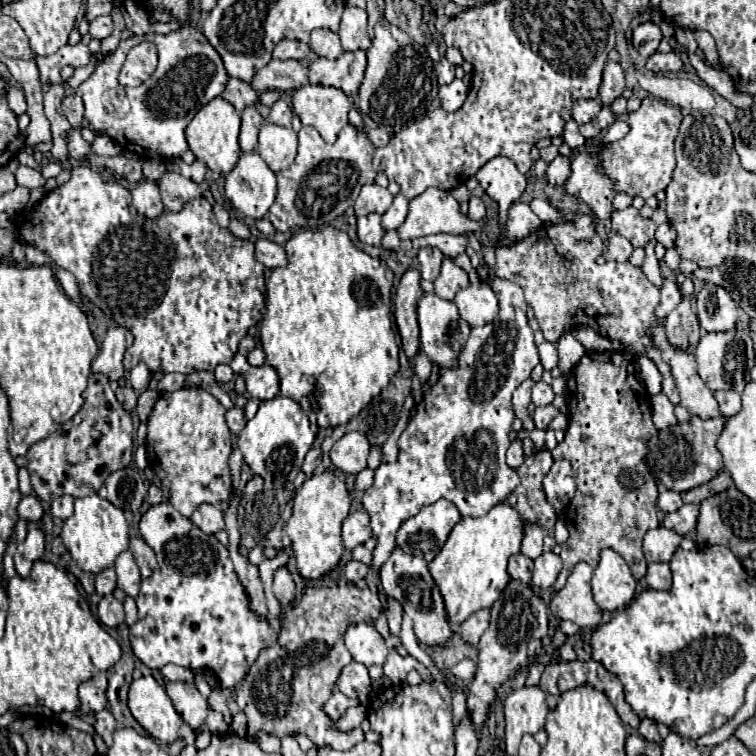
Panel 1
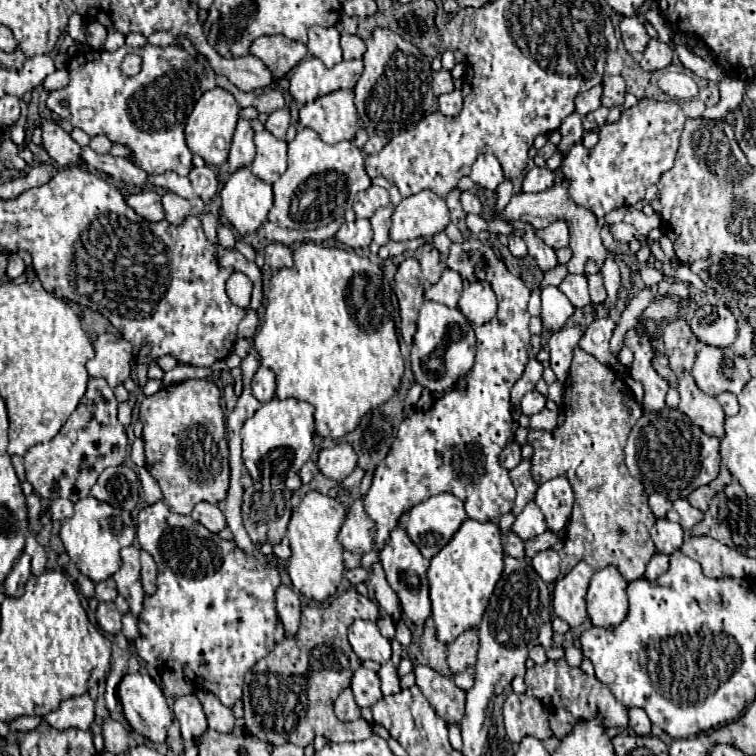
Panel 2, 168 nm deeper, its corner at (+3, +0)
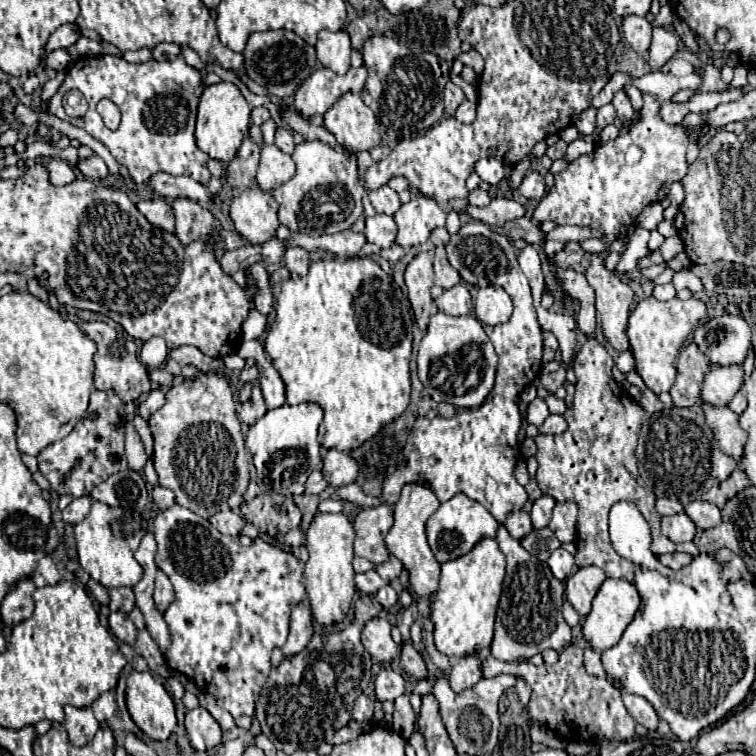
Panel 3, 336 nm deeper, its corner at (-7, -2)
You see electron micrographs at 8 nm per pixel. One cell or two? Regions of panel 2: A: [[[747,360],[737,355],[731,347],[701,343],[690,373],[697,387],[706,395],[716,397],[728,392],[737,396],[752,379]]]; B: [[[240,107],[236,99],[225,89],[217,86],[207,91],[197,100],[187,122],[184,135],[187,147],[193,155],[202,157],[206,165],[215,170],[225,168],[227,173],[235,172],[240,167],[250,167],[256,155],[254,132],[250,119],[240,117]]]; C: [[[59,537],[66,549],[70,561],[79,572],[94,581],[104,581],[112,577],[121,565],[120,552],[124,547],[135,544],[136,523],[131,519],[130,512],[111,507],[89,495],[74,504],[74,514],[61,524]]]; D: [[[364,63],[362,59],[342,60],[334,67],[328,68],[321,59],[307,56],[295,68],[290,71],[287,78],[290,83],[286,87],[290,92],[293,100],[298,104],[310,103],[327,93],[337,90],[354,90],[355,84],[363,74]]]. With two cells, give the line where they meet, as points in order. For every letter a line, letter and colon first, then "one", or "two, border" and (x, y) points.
A: one
B: two, border (239, 116), (232, 135), (226, 166)
C: one
D: one

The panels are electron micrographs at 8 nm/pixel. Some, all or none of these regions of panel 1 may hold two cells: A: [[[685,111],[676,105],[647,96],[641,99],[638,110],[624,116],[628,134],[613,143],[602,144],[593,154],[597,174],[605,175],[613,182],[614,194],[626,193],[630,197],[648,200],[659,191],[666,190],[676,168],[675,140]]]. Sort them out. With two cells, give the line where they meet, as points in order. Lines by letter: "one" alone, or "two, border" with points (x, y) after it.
A: one

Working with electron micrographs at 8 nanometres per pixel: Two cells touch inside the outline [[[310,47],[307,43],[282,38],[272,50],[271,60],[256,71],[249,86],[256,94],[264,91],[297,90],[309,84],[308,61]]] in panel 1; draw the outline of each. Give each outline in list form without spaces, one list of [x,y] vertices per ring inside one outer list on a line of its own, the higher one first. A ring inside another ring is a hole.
[[[282,38],[273,48],[271,58],[305,62],[310,55],[310,51],[311,49],[307,43]]]
[[[271,58],[268,64],[256,71],[249,80],[249,86],[256,94],[264,91],[278,91],[283,94],[287,90],[297,90],[309,84],[308,61],[280,60]]]

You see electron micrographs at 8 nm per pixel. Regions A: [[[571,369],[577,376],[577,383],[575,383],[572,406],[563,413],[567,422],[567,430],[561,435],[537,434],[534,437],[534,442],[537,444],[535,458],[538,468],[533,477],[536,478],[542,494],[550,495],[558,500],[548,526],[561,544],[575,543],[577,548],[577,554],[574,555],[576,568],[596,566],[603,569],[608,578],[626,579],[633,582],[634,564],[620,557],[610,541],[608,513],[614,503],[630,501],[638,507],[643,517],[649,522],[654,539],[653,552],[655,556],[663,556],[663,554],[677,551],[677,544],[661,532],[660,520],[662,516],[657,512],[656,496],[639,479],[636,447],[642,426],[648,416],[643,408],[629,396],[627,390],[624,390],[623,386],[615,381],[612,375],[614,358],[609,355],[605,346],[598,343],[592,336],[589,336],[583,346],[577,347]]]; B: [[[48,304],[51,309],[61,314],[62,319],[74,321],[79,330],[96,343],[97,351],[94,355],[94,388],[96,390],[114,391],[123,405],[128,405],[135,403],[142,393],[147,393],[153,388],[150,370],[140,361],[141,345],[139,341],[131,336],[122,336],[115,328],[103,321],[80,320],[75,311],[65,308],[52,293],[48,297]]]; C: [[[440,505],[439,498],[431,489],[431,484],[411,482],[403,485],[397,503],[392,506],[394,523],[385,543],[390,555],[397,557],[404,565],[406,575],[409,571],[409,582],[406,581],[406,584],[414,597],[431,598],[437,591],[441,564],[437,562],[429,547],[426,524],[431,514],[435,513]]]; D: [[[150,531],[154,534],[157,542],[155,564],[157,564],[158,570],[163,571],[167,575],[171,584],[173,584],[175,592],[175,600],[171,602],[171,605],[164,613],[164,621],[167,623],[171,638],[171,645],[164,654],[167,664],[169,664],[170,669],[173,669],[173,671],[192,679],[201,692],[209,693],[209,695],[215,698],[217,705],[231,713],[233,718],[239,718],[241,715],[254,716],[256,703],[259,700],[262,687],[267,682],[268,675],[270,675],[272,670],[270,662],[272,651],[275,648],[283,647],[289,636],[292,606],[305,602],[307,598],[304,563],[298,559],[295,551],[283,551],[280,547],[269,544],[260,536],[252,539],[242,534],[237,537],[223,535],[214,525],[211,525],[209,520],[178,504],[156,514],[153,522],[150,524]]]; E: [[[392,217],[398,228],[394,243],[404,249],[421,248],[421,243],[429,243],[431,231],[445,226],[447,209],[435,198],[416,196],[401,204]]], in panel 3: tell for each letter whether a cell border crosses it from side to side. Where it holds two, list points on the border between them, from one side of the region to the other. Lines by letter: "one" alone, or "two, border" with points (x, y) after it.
A: two, border (558, 501), (571, 500), (577, 506), (574, 542)
B: one
C: one
D: one
E: one

